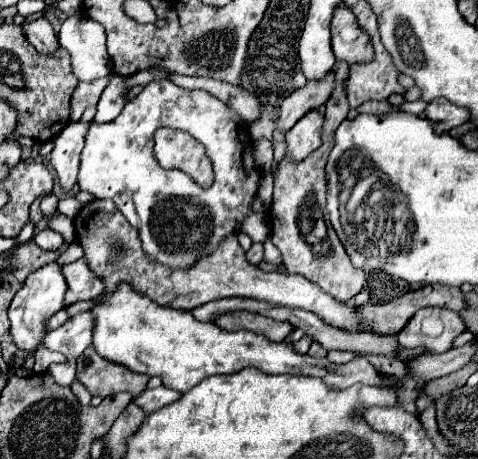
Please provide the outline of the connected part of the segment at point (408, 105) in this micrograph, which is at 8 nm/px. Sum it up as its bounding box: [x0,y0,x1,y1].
[395,99,427,115]

